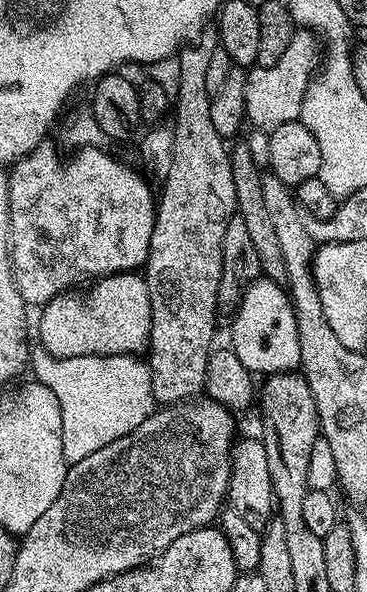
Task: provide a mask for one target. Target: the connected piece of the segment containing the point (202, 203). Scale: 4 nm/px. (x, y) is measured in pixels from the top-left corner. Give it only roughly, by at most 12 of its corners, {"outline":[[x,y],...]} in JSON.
{"outline":[[214,29],[180,49],[171,166],[145,277],[156,403],[204,393],[228,143],[205,88]]}

